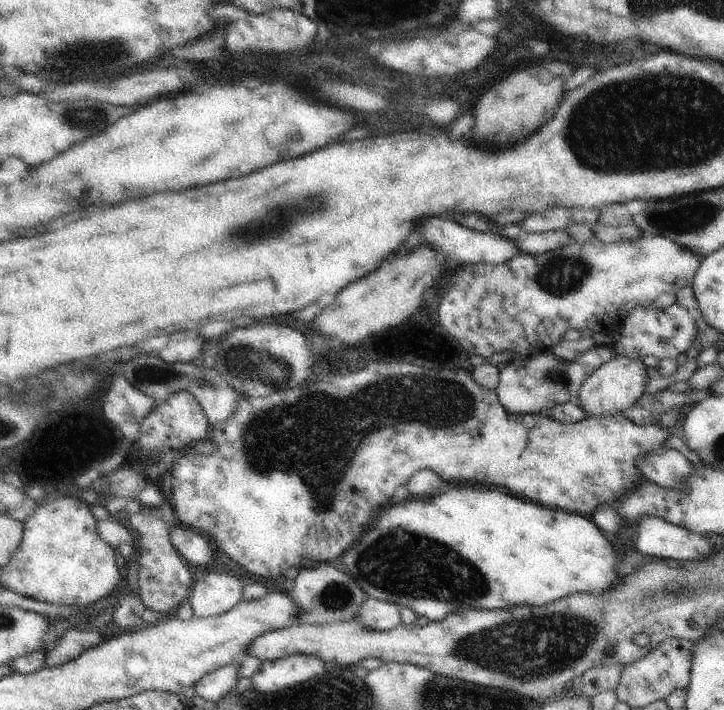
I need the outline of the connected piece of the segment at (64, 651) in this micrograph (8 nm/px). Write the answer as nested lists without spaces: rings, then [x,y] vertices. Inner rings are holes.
[[[74,629],[68,632],[59,644],[46,653],[46,667],[59,667],[76,660],[82,652],[100,646],[106,637],[101,632]]]

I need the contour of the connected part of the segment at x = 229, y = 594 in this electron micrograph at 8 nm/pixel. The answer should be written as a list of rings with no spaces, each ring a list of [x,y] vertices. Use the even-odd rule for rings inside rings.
[[[212,572],[204,580],[195,582],[187,600],[198,618],[216,618],[243,600],[243,588],[238,578]]]

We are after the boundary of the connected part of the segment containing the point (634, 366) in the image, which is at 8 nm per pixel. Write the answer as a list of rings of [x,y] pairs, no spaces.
[[[617,355],[616,358],[599,366],[596,372],[586,378],[575,402],[584,410],[586,417],[614,416],[623,413],[645,395],[650,381],[647,368],[642,358],[632,360],[628,356]]]

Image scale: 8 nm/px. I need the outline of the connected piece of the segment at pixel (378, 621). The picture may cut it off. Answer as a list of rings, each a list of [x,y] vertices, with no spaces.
[[[369,596],[356,617],[368,630],[386,631],[400,624],[401,607],[400,604]]]

